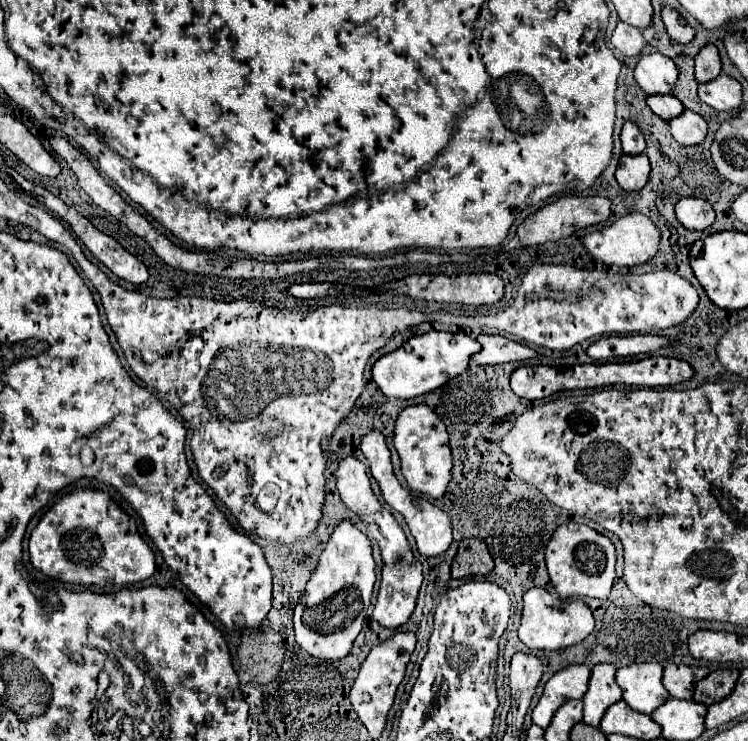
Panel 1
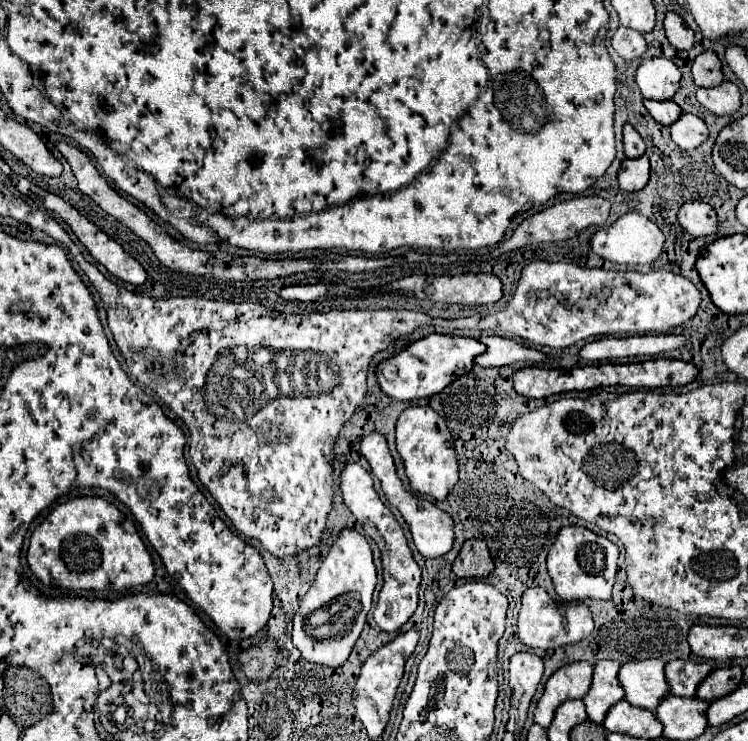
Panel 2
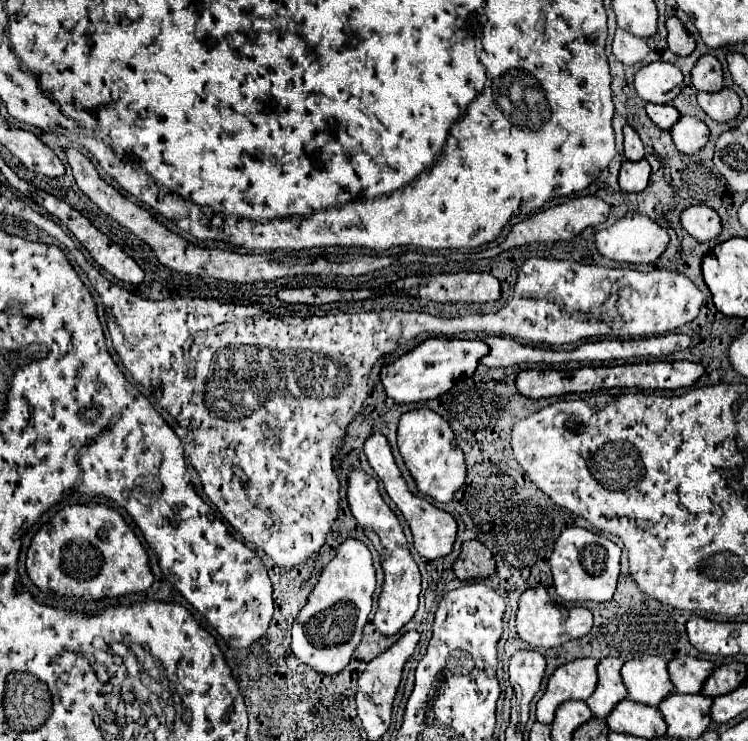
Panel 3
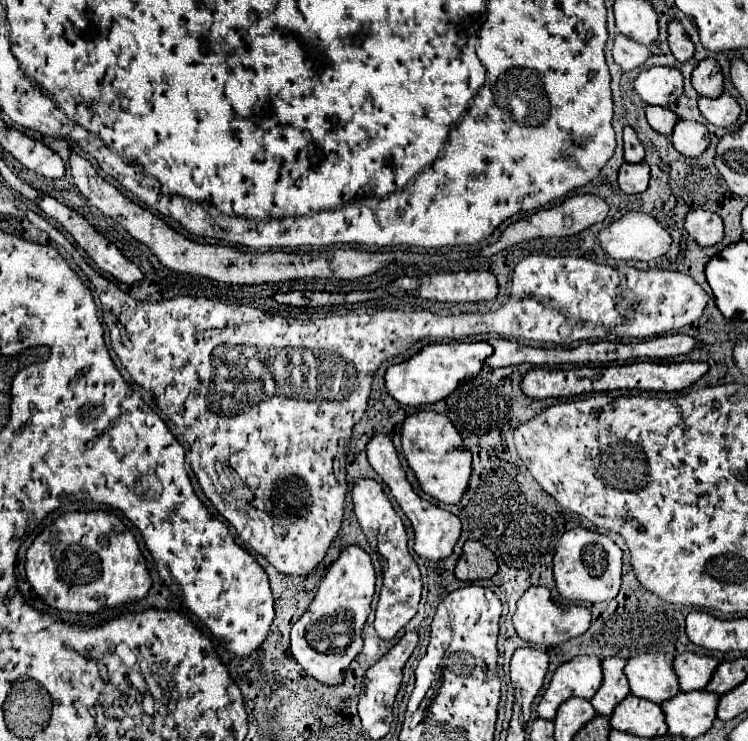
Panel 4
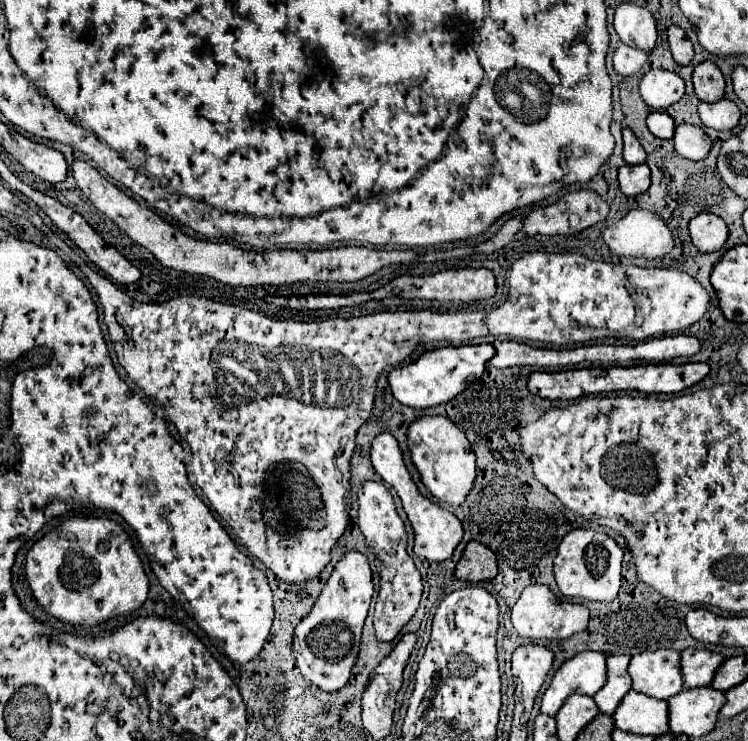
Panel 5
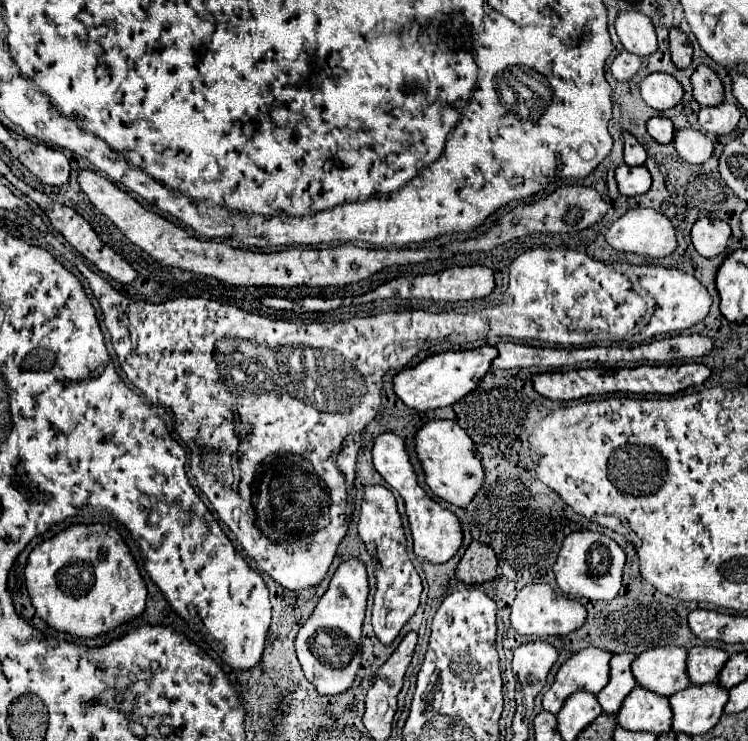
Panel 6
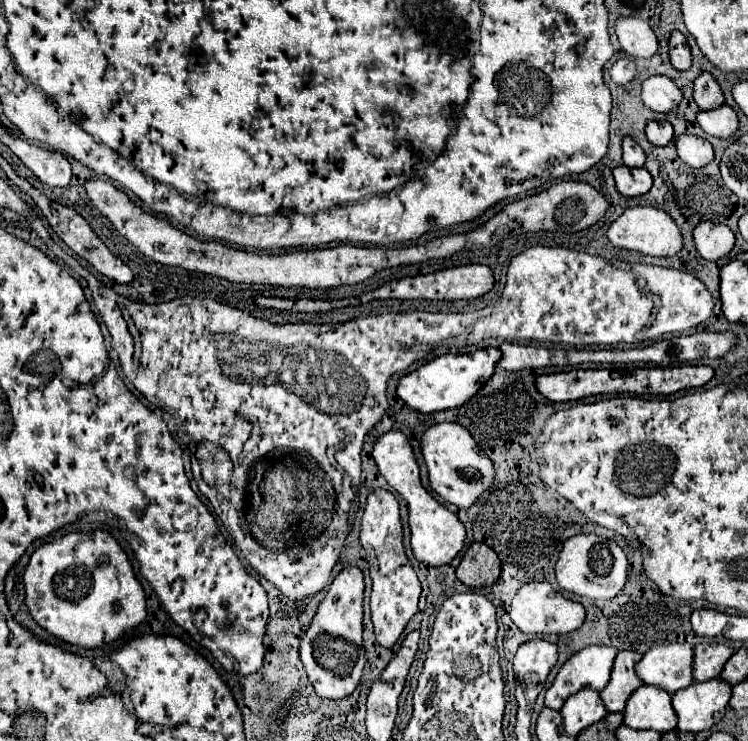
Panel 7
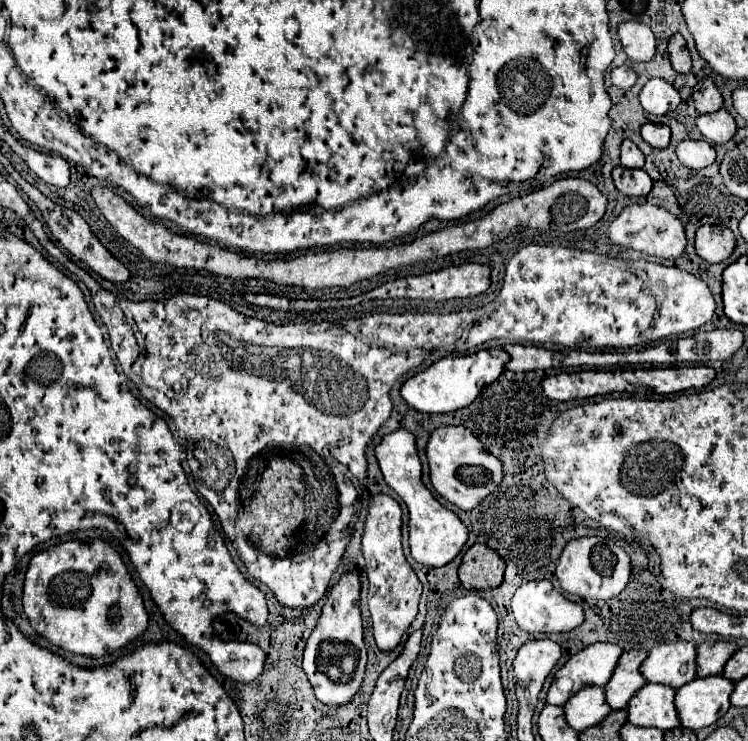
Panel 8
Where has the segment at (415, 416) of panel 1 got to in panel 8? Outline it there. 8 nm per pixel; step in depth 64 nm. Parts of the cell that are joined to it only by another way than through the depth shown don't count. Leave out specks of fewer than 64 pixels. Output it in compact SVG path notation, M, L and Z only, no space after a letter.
M440 426L434 430L426 444L426 458L434 490L448 502L456 504L460 510L476 508L482 498L492 494L502 482L502 466L498 458L486 452L474 434L464 426Z

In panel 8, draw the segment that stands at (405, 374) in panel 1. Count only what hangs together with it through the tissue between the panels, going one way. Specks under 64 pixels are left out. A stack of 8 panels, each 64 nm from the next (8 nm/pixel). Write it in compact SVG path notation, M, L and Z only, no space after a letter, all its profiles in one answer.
M488 348L470 356L456 356L456 358L448 356L434 362L426 370L420 370L414 376L410 376L402 384L400 396L418 412L428 412L428 414L454 412L466 408L490 382L494 382L494 378L502 374L504 364L508 360L510 358L502 348Z

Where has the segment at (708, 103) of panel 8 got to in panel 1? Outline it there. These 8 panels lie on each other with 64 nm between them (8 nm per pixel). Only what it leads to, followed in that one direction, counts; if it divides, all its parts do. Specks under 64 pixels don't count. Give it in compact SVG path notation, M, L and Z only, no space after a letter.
M714 44L704 46L696 54L696 68L694 70L696 70L698 82L714 80L720 74L720 56L718 56L718 48Z

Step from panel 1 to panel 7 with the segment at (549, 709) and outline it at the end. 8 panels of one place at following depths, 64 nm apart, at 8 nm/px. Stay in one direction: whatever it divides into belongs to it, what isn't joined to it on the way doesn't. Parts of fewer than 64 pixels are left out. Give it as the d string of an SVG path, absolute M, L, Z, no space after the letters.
M588 646L576 652L558 670L552 686L544 696L544 706L560 710L566 698L580 688L592 688L600 692L610 680L616 654L616 648L610 646Z

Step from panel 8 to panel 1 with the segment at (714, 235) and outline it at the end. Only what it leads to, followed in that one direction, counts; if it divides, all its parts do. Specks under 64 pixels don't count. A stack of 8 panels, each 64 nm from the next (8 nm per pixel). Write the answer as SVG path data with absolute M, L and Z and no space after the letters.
M686 196L676 202L676 218L688 230L708 230L714 224L714 210L704 198Z

